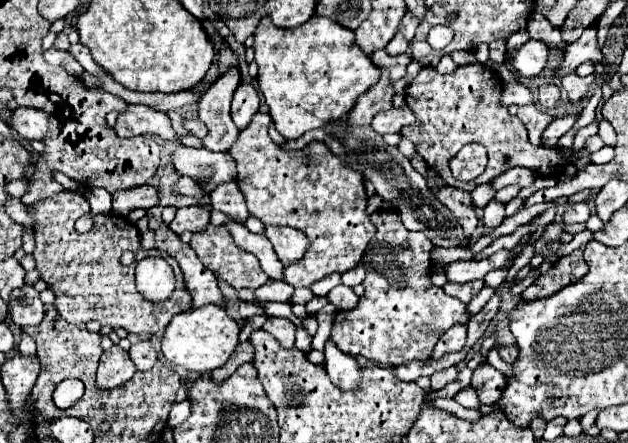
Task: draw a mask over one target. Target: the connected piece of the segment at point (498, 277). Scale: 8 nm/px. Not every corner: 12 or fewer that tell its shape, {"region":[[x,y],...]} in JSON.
{"region":[[508,269],[490,271],[484,277],[488,287],[500,287]]}

